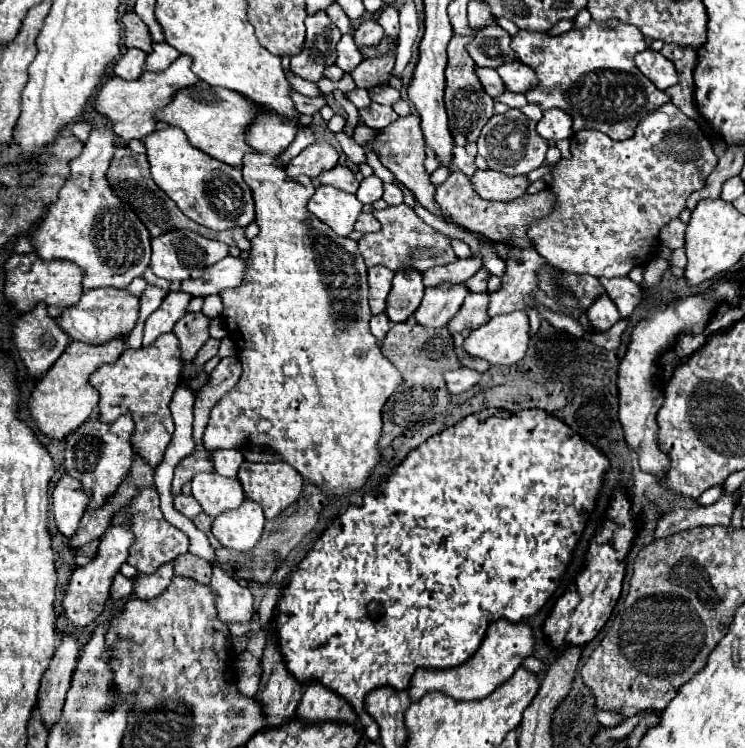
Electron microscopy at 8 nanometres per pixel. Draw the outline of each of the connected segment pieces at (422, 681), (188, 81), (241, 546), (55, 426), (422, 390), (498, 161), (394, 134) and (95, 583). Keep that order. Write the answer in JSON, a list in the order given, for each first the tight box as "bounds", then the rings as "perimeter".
[{"bounds":[410,619,534,701],"perimeter":[[[498,619],[490,623],[486,637],[478,651],[462,665],[452,667],[452,669],[418,669],[412,677],[412,687],[410,687],[410,697],[412,701],[422,699],[428,691],[442,691],[458,701],[472,701],[472,699],[482,699],[488,697],[496,687],[506,683],[510,675],[522,665],[526,657],[534,653],[534,633],[532,627],[526,621],[512,623],[506,619]]]},{"bounds":[94,55,200,143],"perimeter":[[[180,55],[166,71],[160,71],[160,73],[144,73],[144,75],[140,75],[140,79],[134,79],[134,81],[110,77],[102,83],[102,87],[94,99],[94,111],[100,113],[108,121],[108,125],[114,129],[114,133],[124,143],[128,143],[132,139],[142,141],[146,135],[150,135],[154,131],[154,125],[156,125],[154,113],[158,109],[162,109],[178,89],[190,87],[196,81],[200,81],[192,73],[190,65],[192,65],[192,59],[188,55]]]},{"bounds":[212,499,264,551],"perimeter":[[[246,499],[236,511],[224,511],[224,515],[214,517],[212,535],[222,547],[236,551],[250,551],[264,529],[264,513],[258,503]]]},{"bounds":[28,339,124,439],"perimeter":[[[112,339],[104,345],[88,345],[80,341],[72,341],[66,351],[58,357],[58,361],[42,375],[42,379],[36,383],[30,401],[28,411],[32,421],[36,423],[38,431],[44,433],[50,439],[64,439],[70,435],[76,427],[80,427],[98,405],[98,391],[88,385],[88,375],[92,375],[100,365],[116,361],[124,351],[124,339]]]},{"bounds":[380,319,462,451],"perimeter":[[[408,319],[406,323],[392,325],[380,349],[382,349],[382,355],[392,365],[396,365],[396,369],[404,377],[404,383],[390,395],[382,411],[384,427],[380,435],[380,451],[384,451],[396,435],[402,435],[404,431],[410,429],[412,417],[422,417],[422,413],[426,411],[426,421],[428,421],[430,417],[446,411],[450,403],[450,393],[446,389],[442,373],[462,367],[462,365],[454,353],[454,339],[446,327],[428,329],[428,327],[414,323],[412,319]]]},{"bounds":[478,109,548,175],"perimeter":[[[510,109],[506,115],[494,115],[482,129],[478,137],[478,153],[486,159],[488,169],[500,171],[504,175],[528,175],[544,163],[548,151],[548,141],[536,133],[536,121],[530,121],[518,109]]]},{"bounds":[368,115,442,217],"perimeter":[[[416,115],[398,117],[396,121],[392,121],[372,141],[368,141],[368,149],[378,155],[380,163],[386,169],[390,169],[396,175],[396,179],[400,179],[430,213],[442,217],[440,207],[434,201],[434,185],[430,183],[430,175],[424,169],[424,157],[426,157],[426,153],[424,153],[424,135],[420,131],[420,119]]]},{"bounds":[62,525,134,629],"perimeter":[[[110,525],[106,535],[100,539],[98,555],[86,567],[76,567],[74,569],[74,573],[72,573],[70,581],[68,581],[68,587],[66,587],[64,601],[62,601],[64,615],[66,615],[68,623],[82,629],[82,627],[90,625],[104,611],[104,605],[106,605],[106,601],[110,597],[112,579],[120,571],[120,567],[126,563],[132,539],[134,539],[134,535],[132,535],[132,531],[128,531],[126,525]]]}]

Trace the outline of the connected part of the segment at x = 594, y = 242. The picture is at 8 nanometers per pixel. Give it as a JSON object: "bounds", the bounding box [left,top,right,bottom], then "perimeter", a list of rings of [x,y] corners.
{"bounds":[528,103,718,277],"perimeter":[[[666,103],[646,115],[632,139],[614,141],[600,131],[578,131],[570,137],[570,159],[560,159],[552,169],[548,191],[556,197],[552,213],[532,223],[528,229],[534,249],[556,269],[576,275],[626,277],[634,267],[644,267],[658,255],[658,235],[664,225],[686,209],[686,199],[704,187],[718,163],[712,141],[702,127],[680,113],[674,103]]]}

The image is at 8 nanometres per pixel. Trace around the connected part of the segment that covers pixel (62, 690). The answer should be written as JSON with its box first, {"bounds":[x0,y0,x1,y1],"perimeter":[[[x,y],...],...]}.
{"bounds":[38,635,78,729],"perimeter":[[[64,635],[60,647],[56,649],[56,655],[50,661],[48,671],[42,677],[42,685],[38,691],[38,711],[42,723],[48,729],[60,721],[60,711],[64,707],[78,655],[78,641],[72,635]]]}

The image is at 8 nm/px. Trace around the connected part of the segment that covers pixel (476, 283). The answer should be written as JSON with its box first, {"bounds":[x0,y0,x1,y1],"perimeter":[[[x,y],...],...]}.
{"bounds":[464,267,490,293],"perimeter":[[[482,267],[482,269],[480,269],[478,273],[474,273],[464,285],[468,285],[468,291],[470,291],[470,293],[482,293],[482,291],[486,291],[488,277],[490,277],[490,273]]]}

